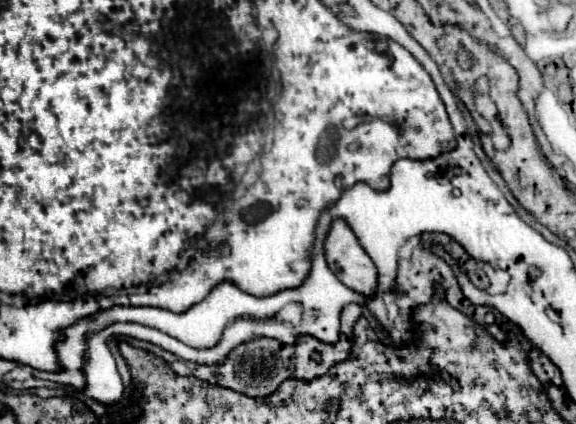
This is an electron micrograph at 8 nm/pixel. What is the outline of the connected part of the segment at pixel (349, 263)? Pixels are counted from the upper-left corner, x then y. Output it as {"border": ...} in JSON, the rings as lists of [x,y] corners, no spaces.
{"border":[[[344,220],[332,222],[324,248],[330,270],[338,276],[338,280],[342,280],[342,284],[350,290],[372,298],[378,286],[378,270]]]}

